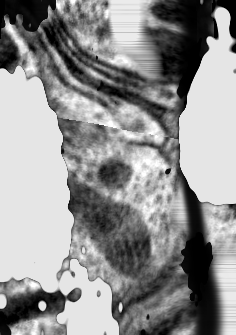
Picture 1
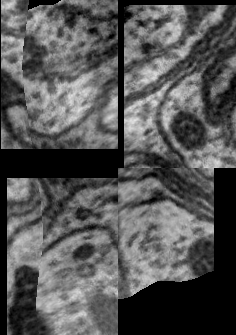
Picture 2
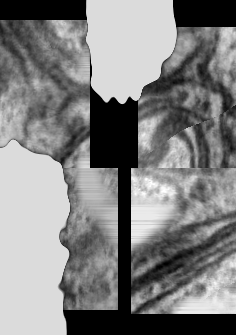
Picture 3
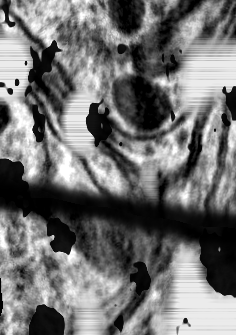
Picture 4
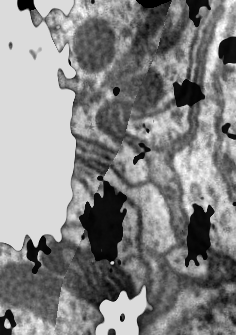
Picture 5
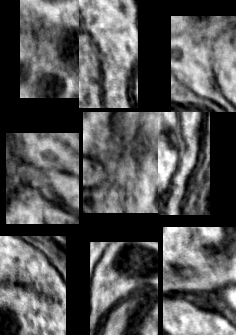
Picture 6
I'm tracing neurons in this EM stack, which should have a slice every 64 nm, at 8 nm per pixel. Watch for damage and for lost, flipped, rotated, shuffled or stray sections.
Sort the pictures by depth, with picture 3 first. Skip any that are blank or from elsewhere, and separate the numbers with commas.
3, 1, 5, 4, 6, 2

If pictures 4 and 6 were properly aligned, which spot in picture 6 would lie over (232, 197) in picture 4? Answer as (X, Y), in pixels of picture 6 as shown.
(80, 63)

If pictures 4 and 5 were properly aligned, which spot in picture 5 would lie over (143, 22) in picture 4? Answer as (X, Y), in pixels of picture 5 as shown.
(115, 48)

